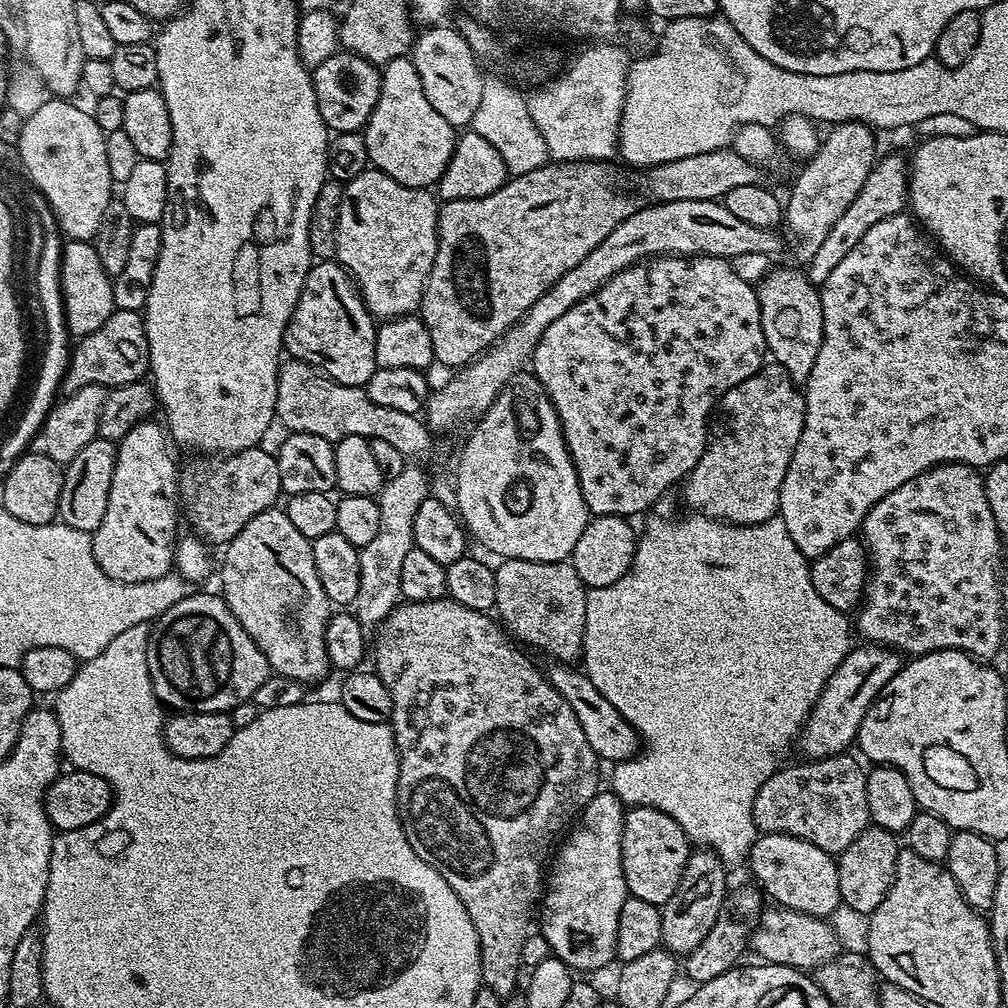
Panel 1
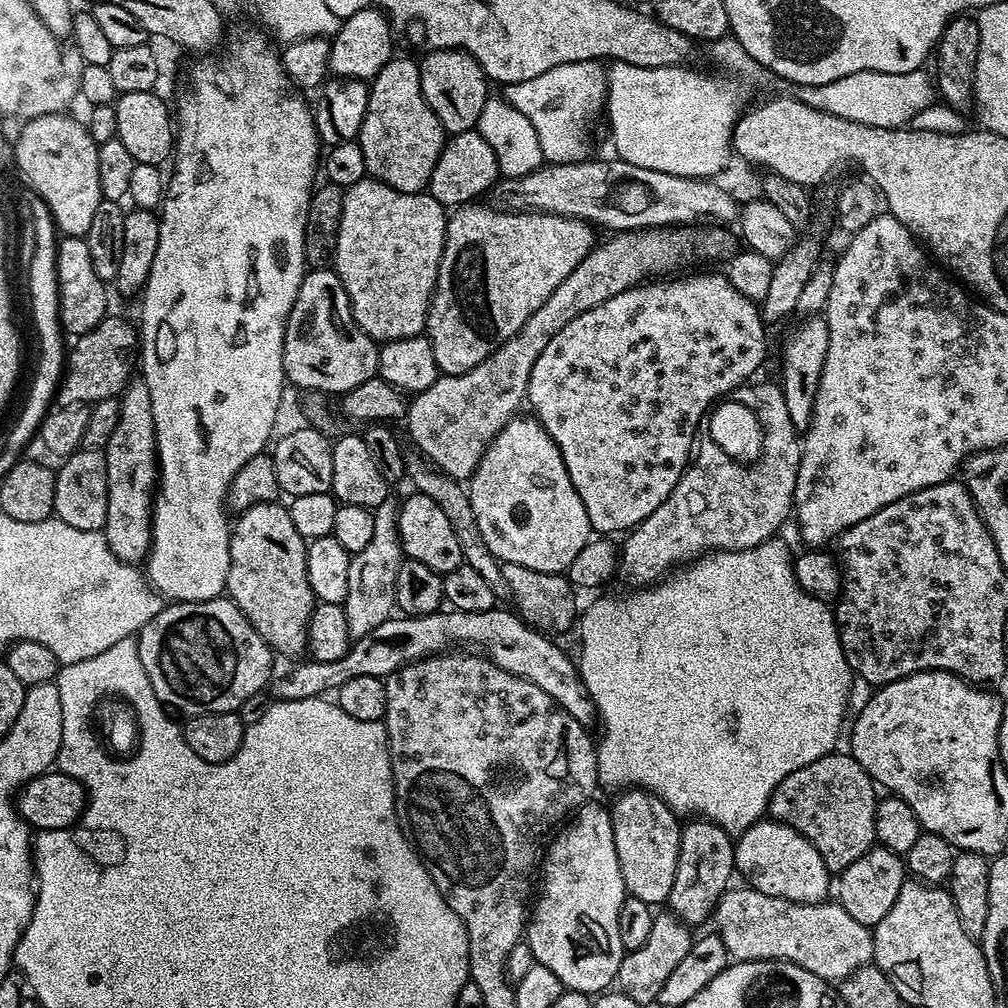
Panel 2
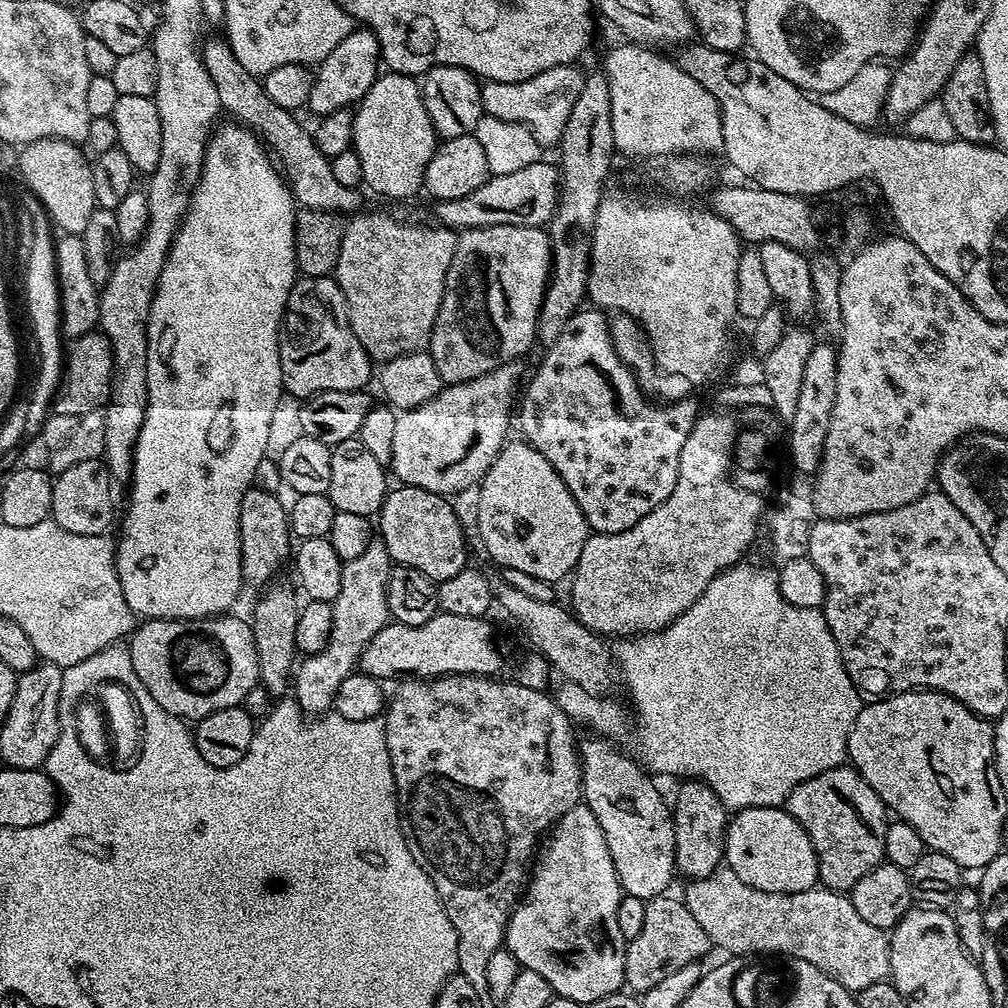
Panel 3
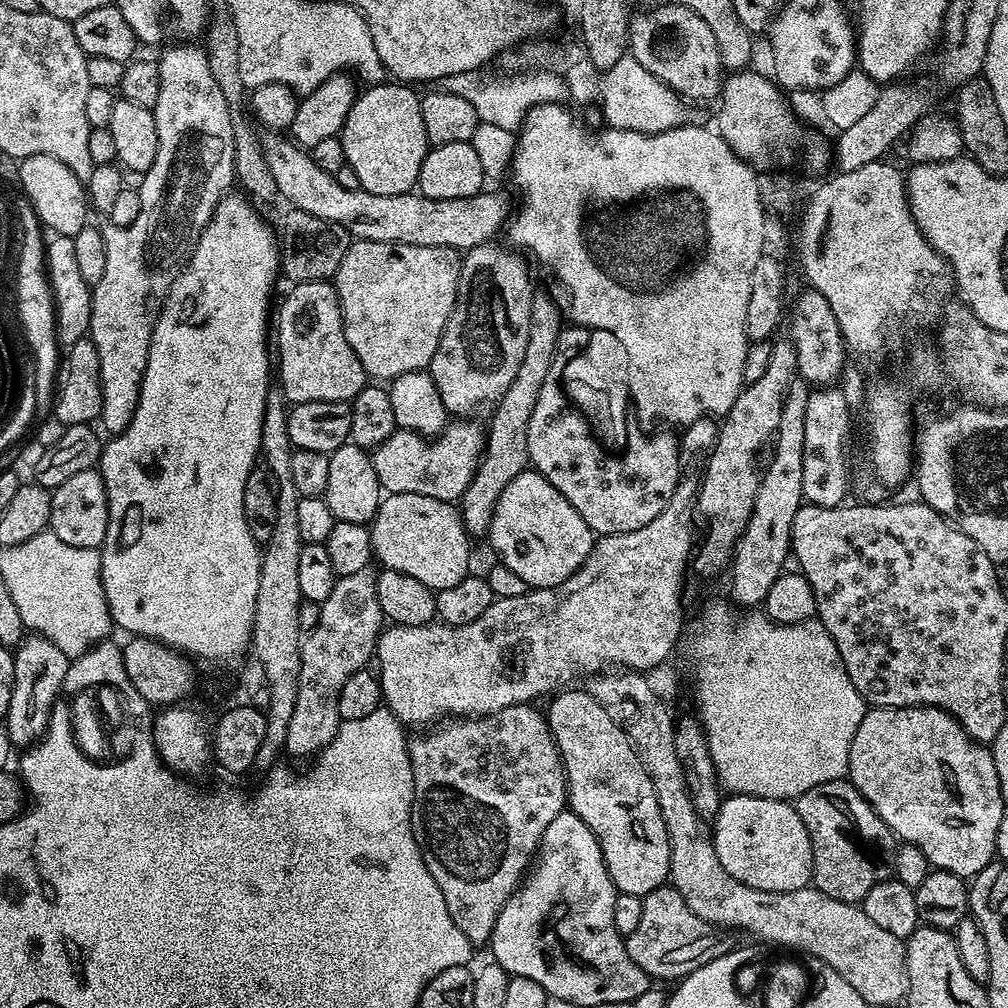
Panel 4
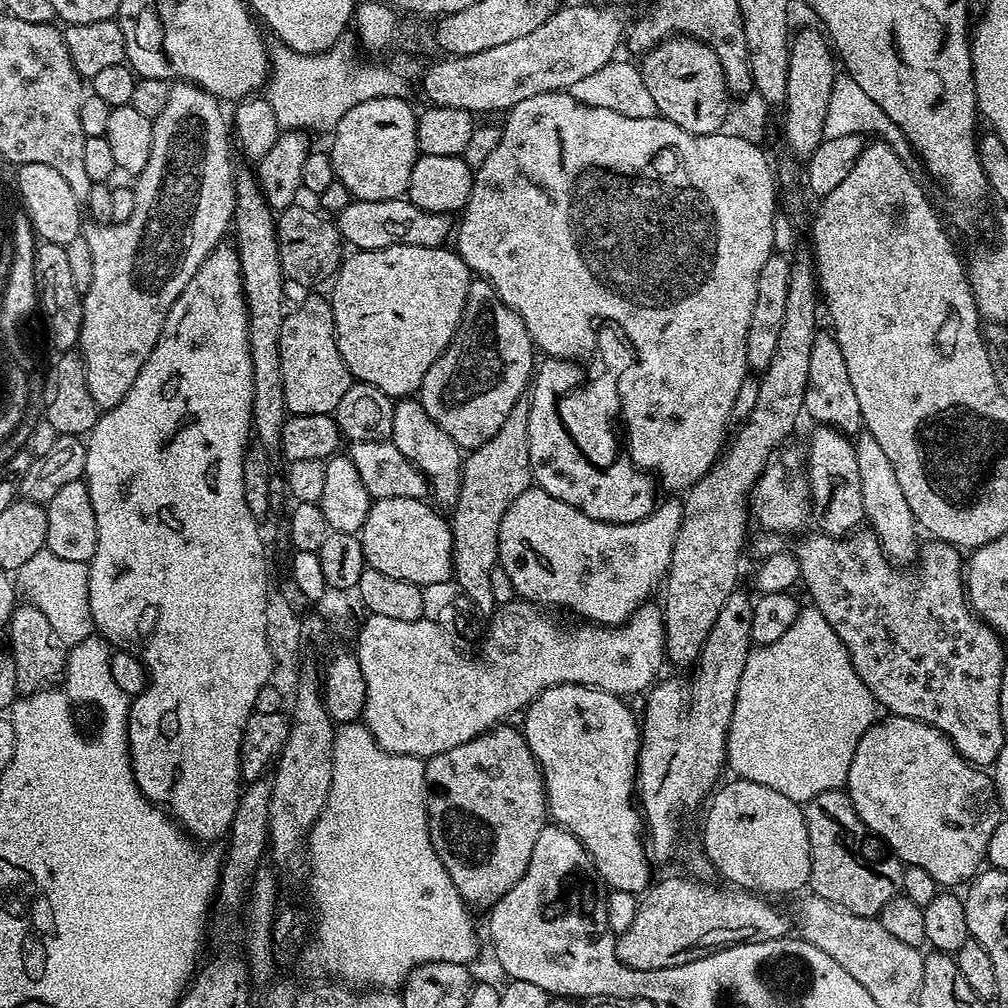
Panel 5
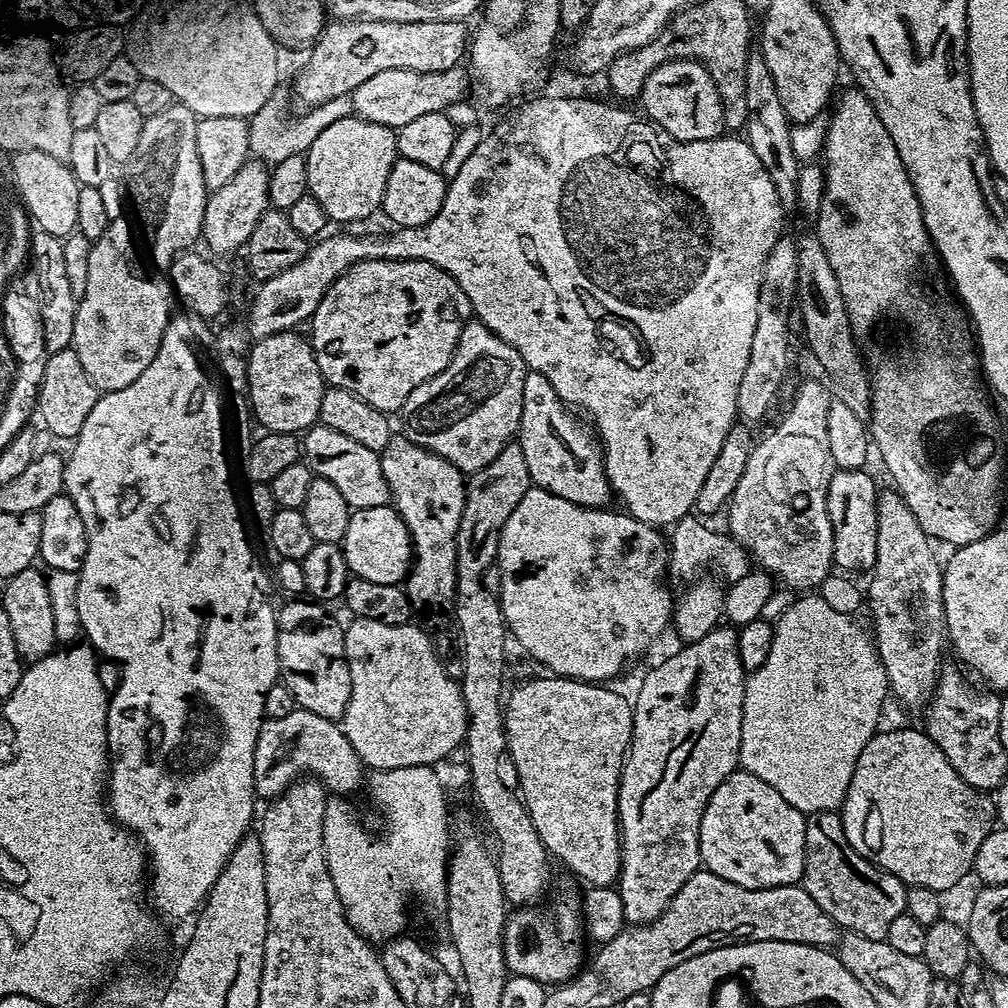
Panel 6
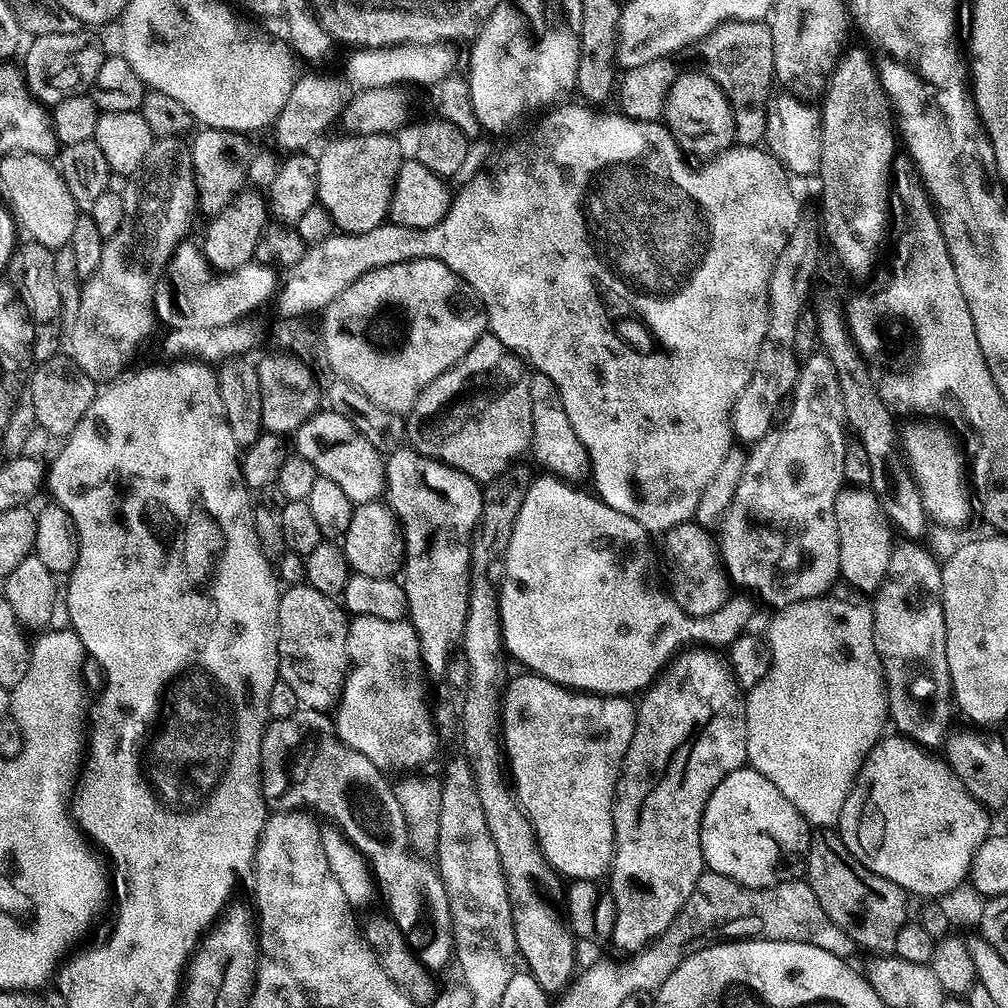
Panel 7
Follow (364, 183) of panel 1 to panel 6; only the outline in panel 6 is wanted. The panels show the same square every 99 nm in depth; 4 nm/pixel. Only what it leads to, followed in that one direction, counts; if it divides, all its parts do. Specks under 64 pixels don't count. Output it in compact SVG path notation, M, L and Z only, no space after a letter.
M363 260L358 262L332 284L331 288L328 289L327 296L322 301L324 333L321 334L320 340L324 343L324 349L322 347L319 349L318 359L325 373L325 379L335 387L349 388L359 392L367 397L373 405L383 409L384 412L395 413L395 408L403 409L407 405L410 394L414 394L414 390L418 390L418 386L422 386L422 382L434 378L434 374L438 374L442 370L446 370L446 366L451 362L452 356L456 352L462 330L472 315L472 303L464 292L464 285L446 268L440 268L431 260Z

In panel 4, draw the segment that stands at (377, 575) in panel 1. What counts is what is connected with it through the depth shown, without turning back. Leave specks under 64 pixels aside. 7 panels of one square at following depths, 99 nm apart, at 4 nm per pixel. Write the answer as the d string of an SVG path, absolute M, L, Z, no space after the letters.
M371 567L337 579L330 598L320 605L318 626L303 637L300 645L298 699L294 702L294 718L286 730L284 752L292 756L315 757L339 732L338 698L346 678L363 672L373 663L376 641L385 627L382 606L378 606L376 572Z

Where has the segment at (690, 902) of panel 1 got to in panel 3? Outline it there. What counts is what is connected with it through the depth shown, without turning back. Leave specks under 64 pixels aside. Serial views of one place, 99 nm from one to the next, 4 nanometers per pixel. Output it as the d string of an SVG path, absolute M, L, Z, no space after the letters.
M688 778L683 781L676 804L671 805L674 822L674 850L677 873L688 880L704 880L721 867L724 860L724 836L728 832L729 809L704 781Z

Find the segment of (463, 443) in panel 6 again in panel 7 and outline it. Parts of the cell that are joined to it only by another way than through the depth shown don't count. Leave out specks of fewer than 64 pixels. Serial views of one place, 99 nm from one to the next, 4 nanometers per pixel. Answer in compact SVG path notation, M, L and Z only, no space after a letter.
M527 383L512 384L502 398L493 398L481 408L484 409L473 420L466 421L437 446L435 455L449 467L474 478L477 484L487 486L508 472L524 451L532 448L532 399Z

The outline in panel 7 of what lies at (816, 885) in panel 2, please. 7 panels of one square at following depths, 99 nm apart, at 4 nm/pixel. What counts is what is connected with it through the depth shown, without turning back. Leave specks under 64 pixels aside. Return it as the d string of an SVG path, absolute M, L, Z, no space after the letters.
M751 766L734 770L718 782L706 802L700 823L700 845L707 871L728 876L743 888L772 888L775 884L797 879L805 867L808 847L813 839L808 821L790 802L790 798L785 798L770 778L758 774Z

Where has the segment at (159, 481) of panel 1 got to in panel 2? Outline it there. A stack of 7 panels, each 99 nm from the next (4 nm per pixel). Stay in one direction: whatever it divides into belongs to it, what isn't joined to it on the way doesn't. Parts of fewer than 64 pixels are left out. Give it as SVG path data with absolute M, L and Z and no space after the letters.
M143 378L129 379L118 399L120 401L118 426L114 426L114 434L110 434L108 443L102 449L106 458L106 478L108 479L108 505L106 506L106 522L102 531L110 550L114 550L117 558L125 564L136 566L147 557L148 550L152 546L152 502L158 487L154 410L150 402L150 386L146 386Z

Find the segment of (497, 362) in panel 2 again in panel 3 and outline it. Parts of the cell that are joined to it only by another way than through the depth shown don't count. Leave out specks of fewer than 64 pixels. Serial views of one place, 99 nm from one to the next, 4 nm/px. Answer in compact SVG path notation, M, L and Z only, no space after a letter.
M516 362L503 364L490 370L490 374L482 374L482 378L474 378L465 384L441 387L440 393L422 406L403 409L396 418L391 475L395 479L397 476L401 485L409 484L449 498L455 497L455 492L464 492L467 488L475 489L509 439L508 427L511 424L513 427L514 424L514 405L521 387L520 366Z

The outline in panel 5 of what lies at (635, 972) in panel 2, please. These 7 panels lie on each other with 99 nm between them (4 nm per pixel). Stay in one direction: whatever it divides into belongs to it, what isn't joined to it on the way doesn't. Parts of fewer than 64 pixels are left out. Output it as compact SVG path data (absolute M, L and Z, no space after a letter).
M685 876L657 879L639 897L638 914L634 914L630 930L619 933L617 957L637 973L671 970L674 966L701 960L709 952L731 948L734 944L782 940L791 933L788 931L793 931L789 913L787 916L782 909L775 908L768 901L771 899L747 890L711 888L704 884L708 882L697 882Z

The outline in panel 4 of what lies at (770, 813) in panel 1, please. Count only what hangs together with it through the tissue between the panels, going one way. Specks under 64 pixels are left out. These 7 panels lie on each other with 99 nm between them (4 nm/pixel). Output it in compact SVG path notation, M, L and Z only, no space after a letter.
M851 780L822 782L822 786L813 786L796 797L794 803L806 834L810 834L812 884L822 894L838 902L859 905L878 882L893 875L892 858L898 841Z

